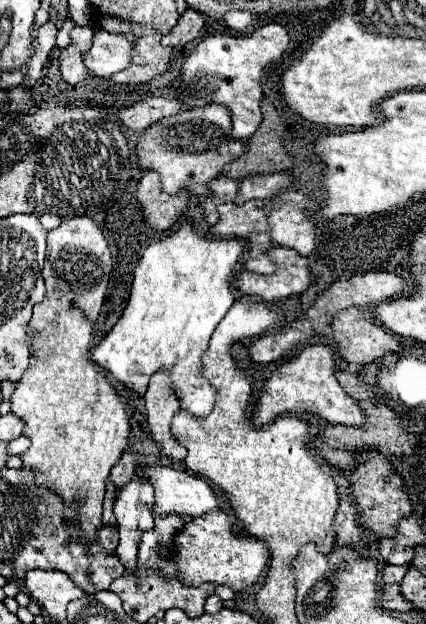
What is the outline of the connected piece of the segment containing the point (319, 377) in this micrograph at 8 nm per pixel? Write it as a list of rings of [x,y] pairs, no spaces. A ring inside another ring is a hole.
[[[316,344],[304,348],[298,356],[294,356],[290,362],[282,364],[274,376],[264,384],[264,392],[260,396],[258,408],[254,412],[254,424],[264,426],[272,424],[278,416],[282,414],[302,414],[302,412],[312,412],[332,424],[344,424],[344,426],[356,426],[364,428],[366,416],[362,414],[362,408],[358,400],[348,396],[340,382],[336,380],[336,372],[340,370],[336,364],[336,350],[332,346]]]

